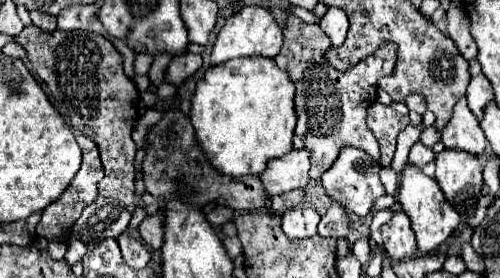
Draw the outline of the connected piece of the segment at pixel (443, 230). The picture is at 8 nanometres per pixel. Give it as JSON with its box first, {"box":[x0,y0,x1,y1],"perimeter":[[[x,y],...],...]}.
{"box":[397,164,461,254],"perimeter":[[[405,164],[403,172],[401,172],[401,184],[399,184],[397,198],[399,198],[405,214],[411,218],[411,226],[417,236],[417,246],[419,246],[421,254],[429,254],[429,252],[437,250],[451,236],[451,232],[457,228],[457,224],[461,220],[457,210],[441,194],[437,180],[425,176],[423,170],[413,164]]]}

